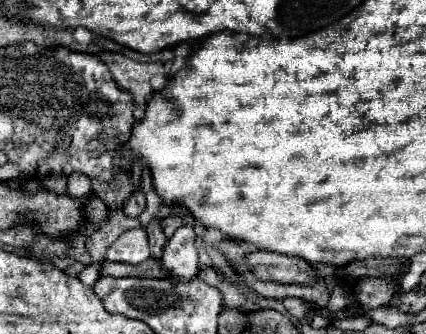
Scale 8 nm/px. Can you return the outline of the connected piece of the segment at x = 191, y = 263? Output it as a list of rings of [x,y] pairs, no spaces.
[[[182,226],[166,242],[162,266],[168,272],[168,278],[174,282],[190,282],[198,274],[198,250],[194,244],[194,230]]]

